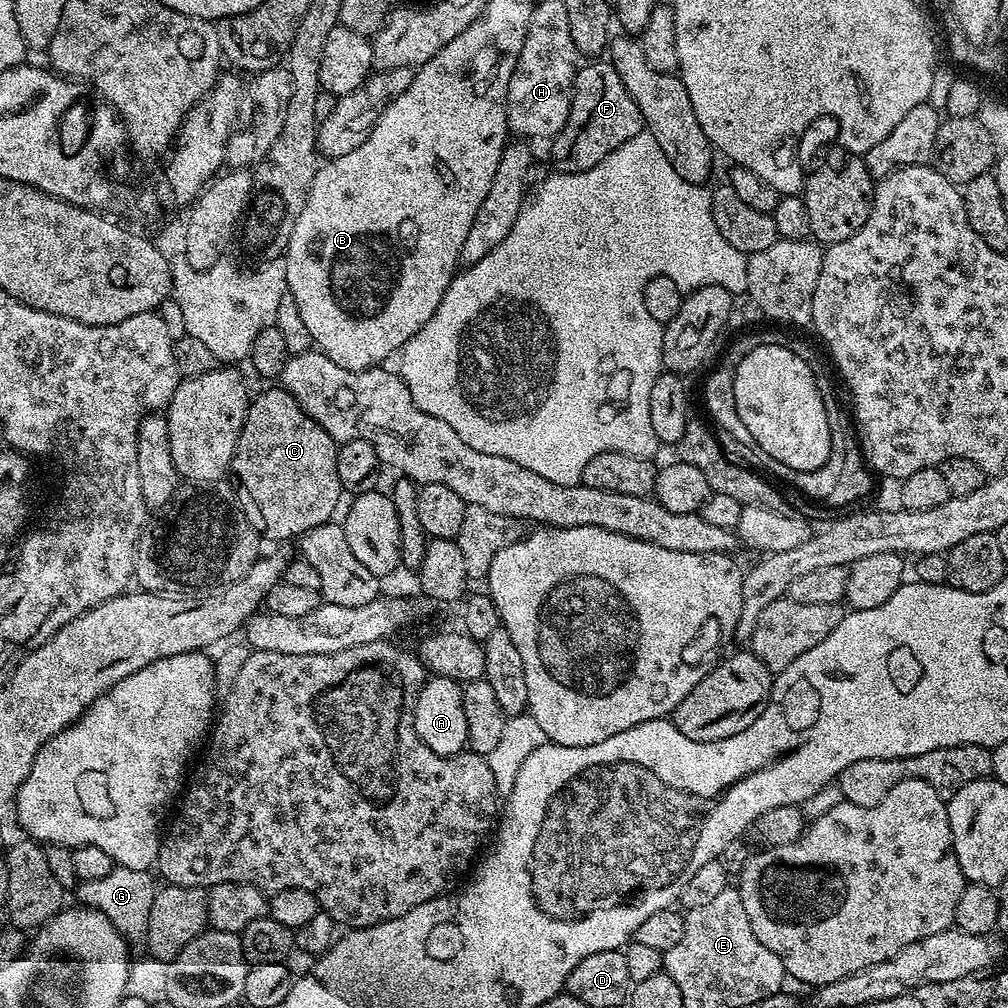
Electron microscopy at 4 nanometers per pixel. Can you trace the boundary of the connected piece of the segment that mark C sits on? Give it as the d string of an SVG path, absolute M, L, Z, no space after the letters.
M275 387L251 397L230 469L230 476L236 479L235 491L238 493L240 510L252 529L265 541L288 540L291 536L299 538L314 526L329 523L335 517L332 515L342 497L336 461L337 441L332 440L330 434L326 434L326 430L314 422L314 418L304 413L302 406L298 406L296 399L286 389Z

